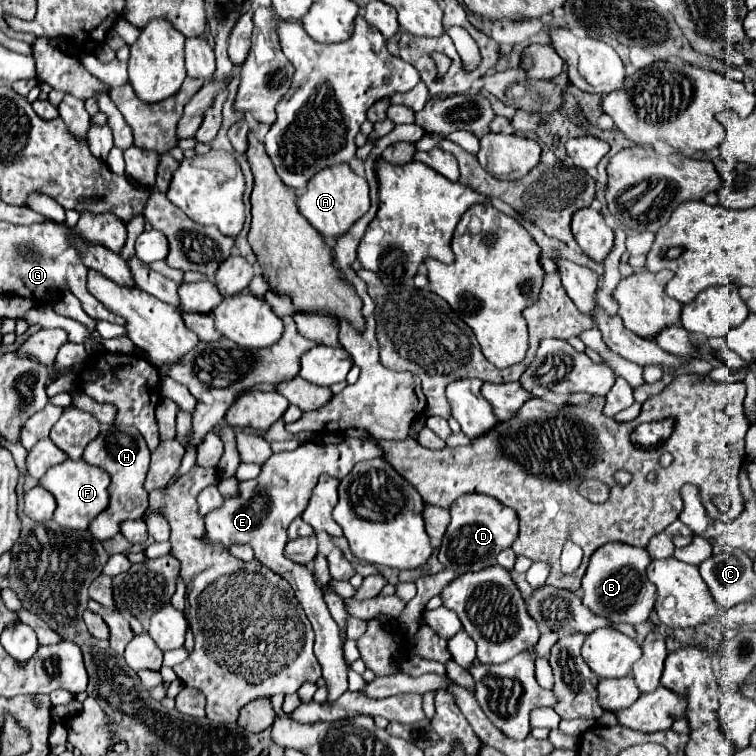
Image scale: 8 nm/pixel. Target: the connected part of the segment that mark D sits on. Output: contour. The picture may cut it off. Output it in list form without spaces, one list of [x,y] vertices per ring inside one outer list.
[[[464,494],[450,508],[450,526],[442,538],[442,546],[438,550],[438,560],[452,568],[454,572],[476,572],[496,564],[496,556],[510,548],[514,538],[518,536],[518,516],[514,510],[494,502],[494,498],[486,498],[480,494]]]

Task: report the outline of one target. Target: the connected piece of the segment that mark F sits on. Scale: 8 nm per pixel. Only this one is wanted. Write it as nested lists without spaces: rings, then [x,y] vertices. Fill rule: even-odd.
[[[66,460],[62,464],[56,464],[54,468],[50,468],[42,478],[40,478],[40,486],[44,486],[48,492],[54,494],[58,508],[54,512],[54,520],[60,526],[66,526],[70,530],[86,530],[90,526],[90,522],[108,508],[108,486],[110,486],[110,474],[102,468],[90,466],[84,460]]]

